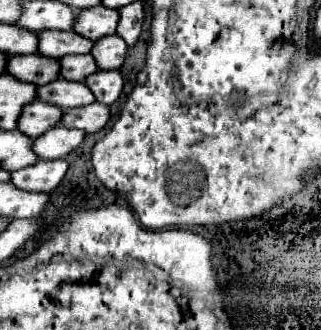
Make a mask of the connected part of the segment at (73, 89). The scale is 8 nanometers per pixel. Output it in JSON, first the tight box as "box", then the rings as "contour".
{"box":[37,77,95,109],"contour":[[[61,77],[39,87],[37,97],[41,101],[59,105],[61,109],[73,109],[73,107],[83,107],[83,105],[95,103],[93,93],[89,91],[89,87],[85,87],[83,81],[73,83],[69,79],[61,79]]]}

